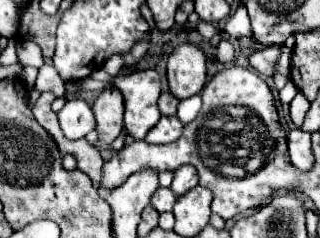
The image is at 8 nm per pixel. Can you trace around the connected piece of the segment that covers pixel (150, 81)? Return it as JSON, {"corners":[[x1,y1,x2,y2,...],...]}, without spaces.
{"corners":[[102,69,94,71,91,78,98,81,115,83,125,99,125,133,135,141,141,141,151,127,159,121,161,113,157,109,157,99,161,95,161,81,157,71,133,71,115,77,109,76]]}

